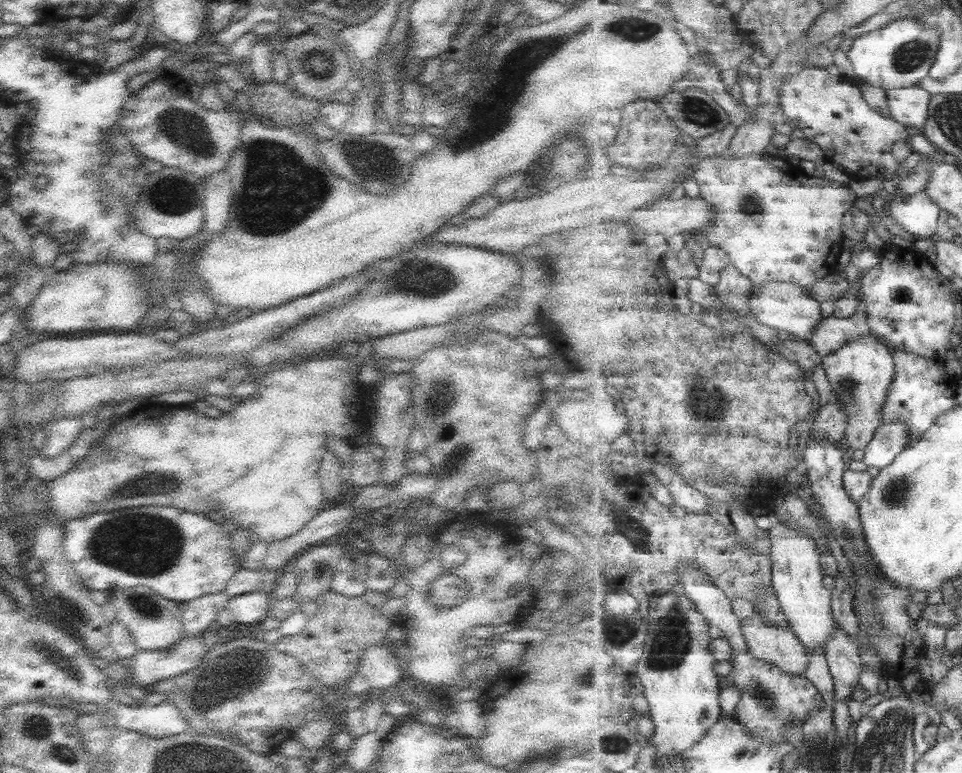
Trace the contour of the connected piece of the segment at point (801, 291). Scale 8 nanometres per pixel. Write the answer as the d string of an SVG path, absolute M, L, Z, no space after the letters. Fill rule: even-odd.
M774 281L763 285L753 285L753 295L749 301L749 309L757 321L767 327L793 334L801 341L813 337L815 329L824 320L821 303L807 294L807 290L799 285Z

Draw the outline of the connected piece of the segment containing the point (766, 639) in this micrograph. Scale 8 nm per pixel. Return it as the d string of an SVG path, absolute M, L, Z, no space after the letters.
M759 612L741 623L746 645L755 658L766 660L783 672L804 676L811 656L798 635L776 629Z

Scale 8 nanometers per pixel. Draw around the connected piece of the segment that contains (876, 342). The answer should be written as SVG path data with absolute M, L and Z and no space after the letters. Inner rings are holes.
M869 334L845 344L822 360L821 365L832 390L830 399L837 399L847 411L847 428L842 444L848 453L855 450L865 452L882 425L883 408L896 375L892 351L886 342Z

